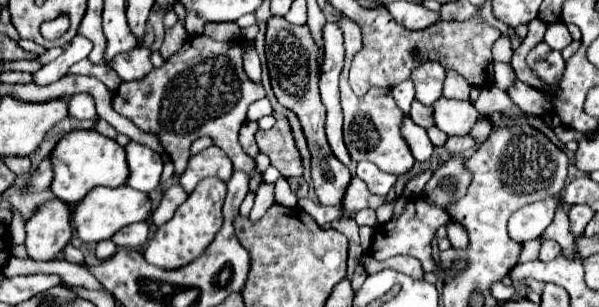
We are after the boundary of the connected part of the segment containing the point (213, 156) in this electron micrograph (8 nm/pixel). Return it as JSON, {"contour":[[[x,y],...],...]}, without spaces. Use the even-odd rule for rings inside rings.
{"contour":[[[209,147],[203,153],[189,159],[187,171],[181,175],[181,185],[187,193],[195,189],[195,185],[205,177],[219,177],[221,181],[229,181],[233,173],[231,159],[217,147]]]}

